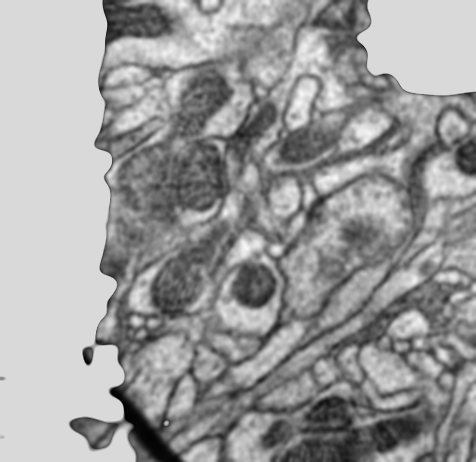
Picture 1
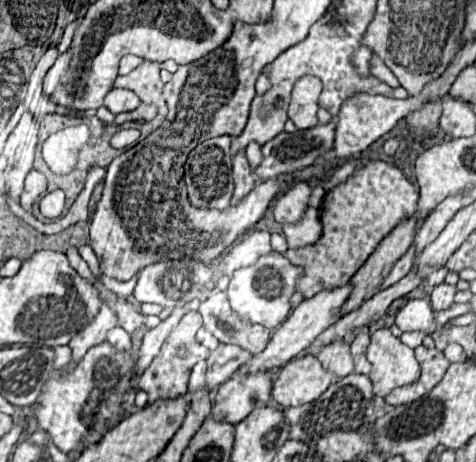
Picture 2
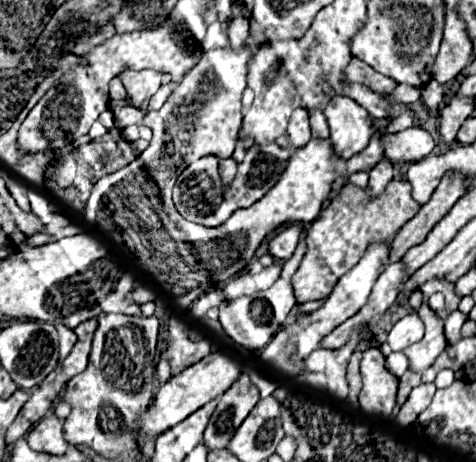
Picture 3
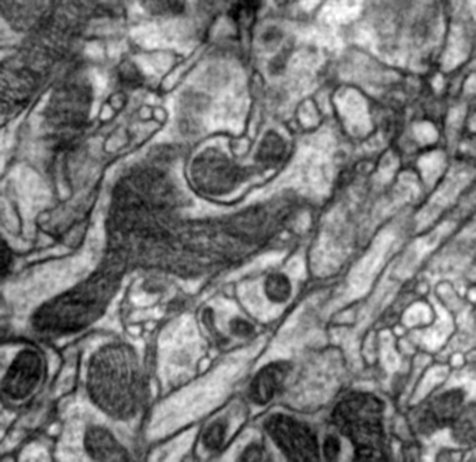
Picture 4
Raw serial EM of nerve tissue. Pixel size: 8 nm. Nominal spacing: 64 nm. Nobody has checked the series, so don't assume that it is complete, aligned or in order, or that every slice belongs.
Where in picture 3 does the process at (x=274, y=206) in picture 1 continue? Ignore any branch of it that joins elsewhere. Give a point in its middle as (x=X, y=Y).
(x=283, y=247)

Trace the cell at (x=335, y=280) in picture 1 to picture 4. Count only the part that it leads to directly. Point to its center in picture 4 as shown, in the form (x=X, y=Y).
(x=338, y=232)

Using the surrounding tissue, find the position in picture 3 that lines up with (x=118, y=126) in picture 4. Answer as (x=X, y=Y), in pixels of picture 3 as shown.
(x=107, y=145)

